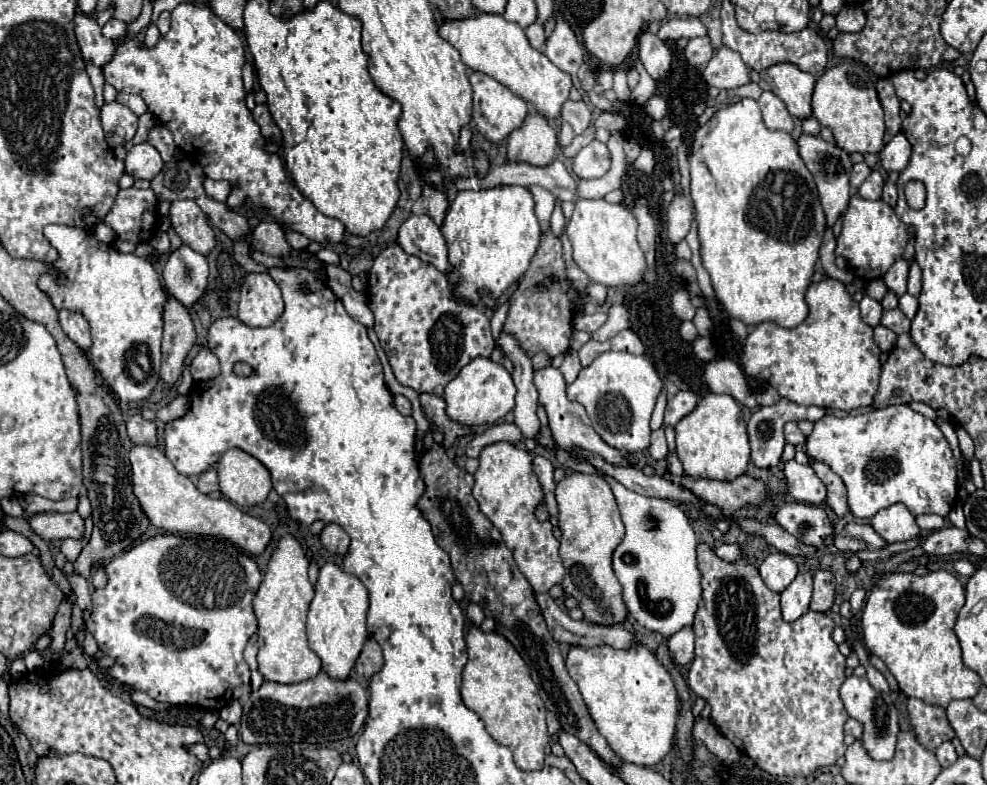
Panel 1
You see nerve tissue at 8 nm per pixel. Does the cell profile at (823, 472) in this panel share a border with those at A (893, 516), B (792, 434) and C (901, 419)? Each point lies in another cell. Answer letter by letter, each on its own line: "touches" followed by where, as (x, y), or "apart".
A: apart
B: apart
C: touches (831, 469)

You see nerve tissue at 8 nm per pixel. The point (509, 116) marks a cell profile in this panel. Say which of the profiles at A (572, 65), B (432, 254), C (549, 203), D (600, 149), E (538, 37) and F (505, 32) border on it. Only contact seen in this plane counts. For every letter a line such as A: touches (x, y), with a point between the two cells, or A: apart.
A: apart
B: apart
C: apart
D: apart
E: apart
F: touches (506, 87)

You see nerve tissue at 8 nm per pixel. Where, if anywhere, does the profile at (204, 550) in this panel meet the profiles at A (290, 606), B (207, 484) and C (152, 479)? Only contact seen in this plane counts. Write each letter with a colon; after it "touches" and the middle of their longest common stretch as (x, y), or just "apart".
A: touches (252, 606)
B: apart
C: touches (214, 536)

